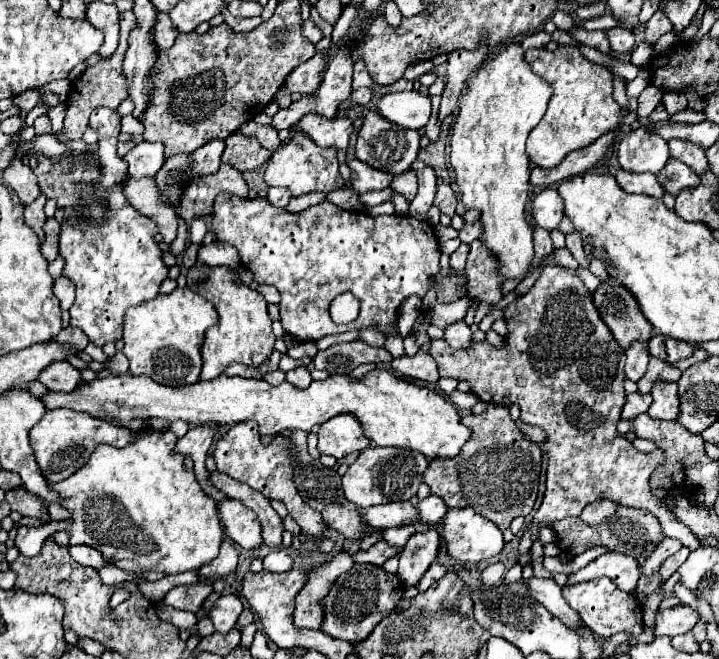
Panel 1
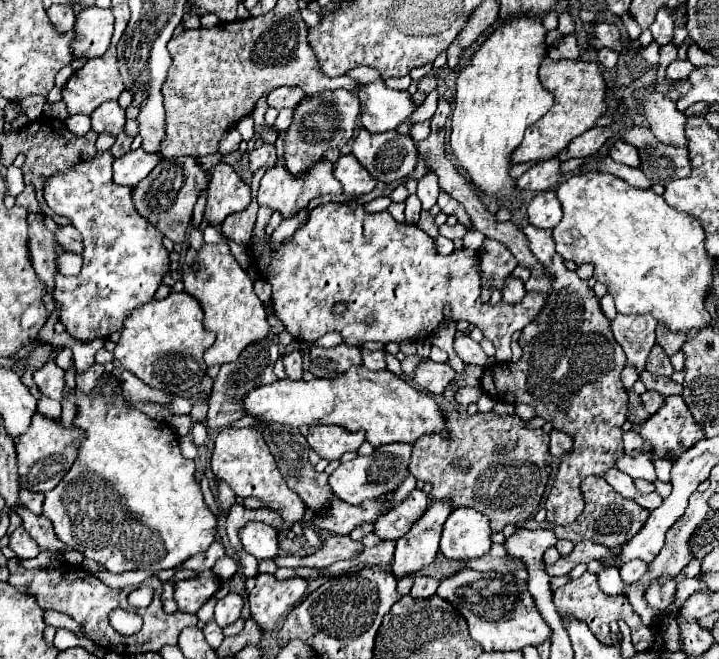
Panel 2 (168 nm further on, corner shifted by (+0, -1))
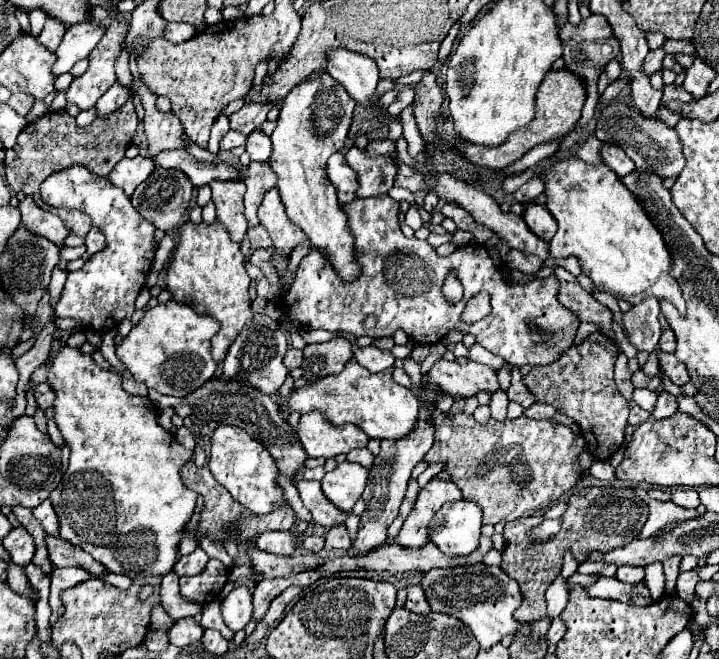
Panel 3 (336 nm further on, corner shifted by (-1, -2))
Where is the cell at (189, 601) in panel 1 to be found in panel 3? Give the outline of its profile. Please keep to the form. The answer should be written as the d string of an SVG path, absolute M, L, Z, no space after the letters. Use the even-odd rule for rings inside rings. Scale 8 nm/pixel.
M209 560L201 574L181 578L181 594L187 600L205 606L207 602L217 600L227 580L229 580L229 568L219 560Z

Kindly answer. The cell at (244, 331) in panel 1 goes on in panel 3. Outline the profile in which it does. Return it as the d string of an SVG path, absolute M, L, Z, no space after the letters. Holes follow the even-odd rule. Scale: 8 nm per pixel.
M187 220L179 230L179 244L169 260L165 282L165 288L171 292L175 302L191 298L199 312L217 316L221 328L211 340L211 352L215 362L223 362L235 334L239 334L245 322L253 316L249 302L251 278L245 270L245 256L241 254L239 244L229 238L227 228L217 220L211 224L193 224Z

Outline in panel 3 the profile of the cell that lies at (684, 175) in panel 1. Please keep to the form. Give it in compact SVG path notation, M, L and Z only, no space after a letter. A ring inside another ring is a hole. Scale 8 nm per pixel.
M621 102L607 104L599 112L599 116L597 116L595 136L601 142L609 142L609 144L621 146L627 152L627 156L635 162L635 166L639 170L653 170L661 178L679 176L681 170L683 170L683 166L685 166L685 158L683 158L681 144L679 144L679 138L677 138L675 128L667 126L661 120L643 118L637 110L629 108L627 104L621 104Z

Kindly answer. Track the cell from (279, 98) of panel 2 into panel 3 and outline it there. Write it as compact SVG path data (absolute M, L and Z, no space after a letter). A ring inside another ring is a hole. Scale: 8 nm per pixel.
M245 104L239 112L229 116L231 130L237 130L237 132L249 136L261 122L265 122L265 116L267 116L269 108L275 108L275 106L273 104L261 104L261 106Z

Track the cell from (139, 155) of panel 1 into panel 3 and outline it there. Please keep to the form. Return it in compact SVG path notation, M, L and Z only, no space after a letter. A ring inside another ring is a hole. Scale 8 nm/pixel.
M137 156L137 158L123 158L121 162L115 164L115 168L111 170L111 174L107 176L107 180L119 188L123 188L123 192L127 196L133 194L133 190L149 178L149 174L153 172L155 164L145 158L145 156Z

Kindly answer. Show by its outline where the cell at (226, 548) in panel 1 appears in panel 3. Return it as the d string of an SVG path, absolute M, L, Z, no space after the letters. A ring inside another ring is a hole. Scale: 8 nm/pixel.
M197 546L195 552L191 552L189 556L181 556L181 558L175 562L173 572L175 572L177 576L195 576L195 574L199 574L199 572L205 568L207 560L209 560L209 556L205 554L205 550L203 550L201 546Z

